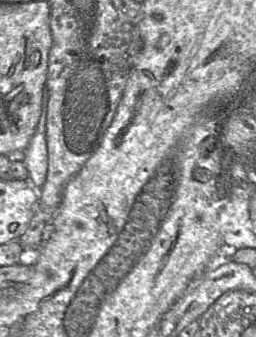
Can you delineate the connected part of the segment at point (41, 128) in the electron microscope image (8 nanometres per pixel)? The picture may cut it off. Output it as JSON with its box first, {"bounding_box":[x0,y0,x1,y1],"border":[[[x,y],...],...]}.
{"bounding_box":[23,88,48,190],"border":[[[44,88],[42,113],[27,148],[23,152],[23,163],[28,170],[28,181],[37,190],[44,185],[48,171],[48,151],[46,142],[46,117],[48,106],[48,90]]]}

